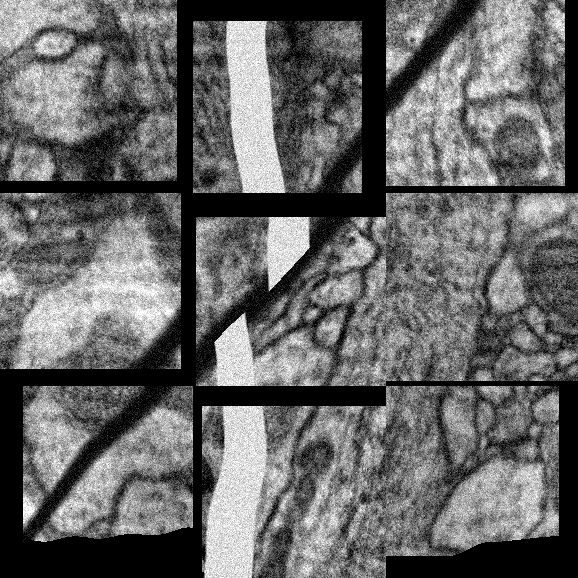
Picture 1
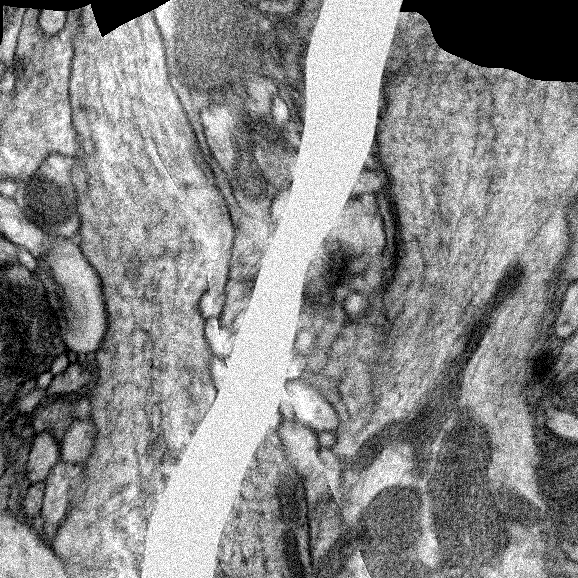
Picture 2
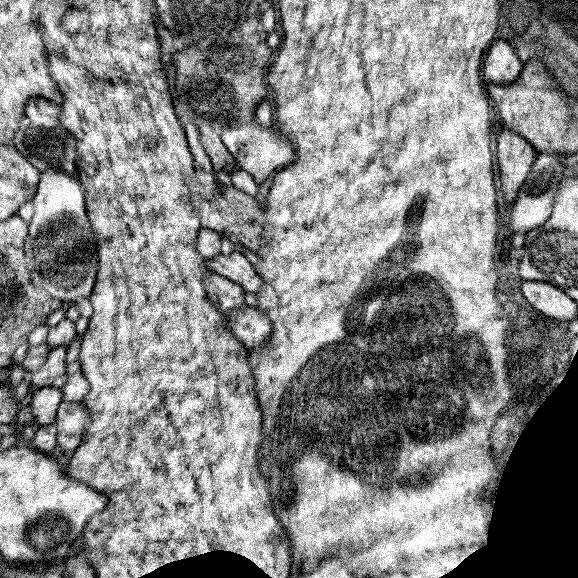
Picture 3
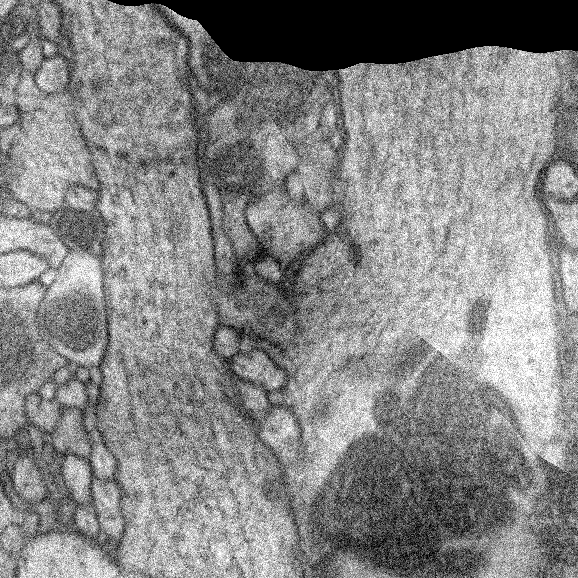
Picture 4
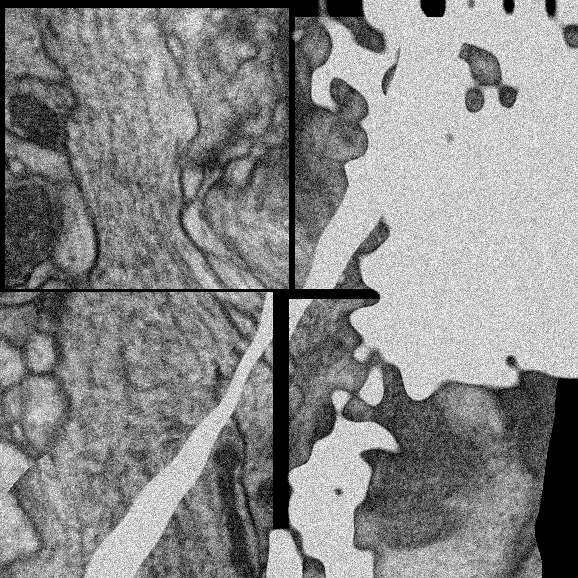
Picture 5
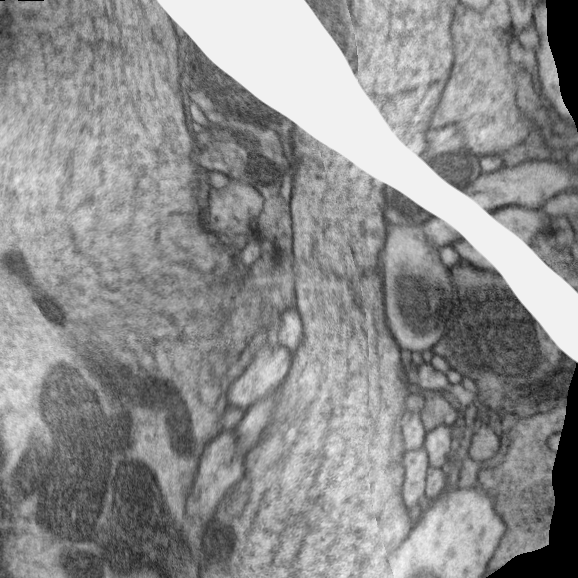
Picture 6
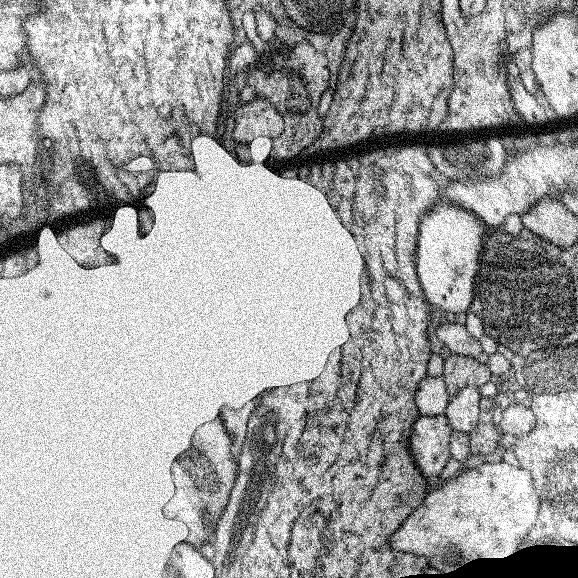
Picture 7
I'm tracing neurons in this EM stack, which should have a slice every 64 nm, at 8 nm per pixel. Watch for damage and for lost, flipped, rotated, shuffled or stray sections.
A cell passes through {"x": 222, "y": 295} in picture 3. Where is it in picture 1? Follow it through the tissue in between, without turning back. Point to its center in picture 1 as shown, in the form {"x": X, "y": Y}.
{"x": 329, "y": 329}

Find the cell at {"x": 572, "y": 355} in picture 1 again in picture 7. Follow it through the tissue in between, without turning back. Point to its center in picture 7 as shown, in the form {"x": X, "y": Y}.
{"x": 498, "y": 365}

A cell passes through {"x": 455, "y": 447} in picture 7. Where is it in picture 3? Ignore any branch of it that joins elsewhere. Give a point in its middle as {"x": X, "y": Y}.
{"x": 45, "y": 437}

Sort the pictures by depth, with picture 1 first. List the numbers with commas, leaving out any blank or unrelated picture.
1, 5, 7, 2, 6, 4, 3

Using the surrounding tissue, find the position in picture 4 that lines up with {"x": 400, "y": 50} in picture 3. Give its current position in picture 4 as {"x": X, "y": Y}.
{"x": 456, "y": 170}

